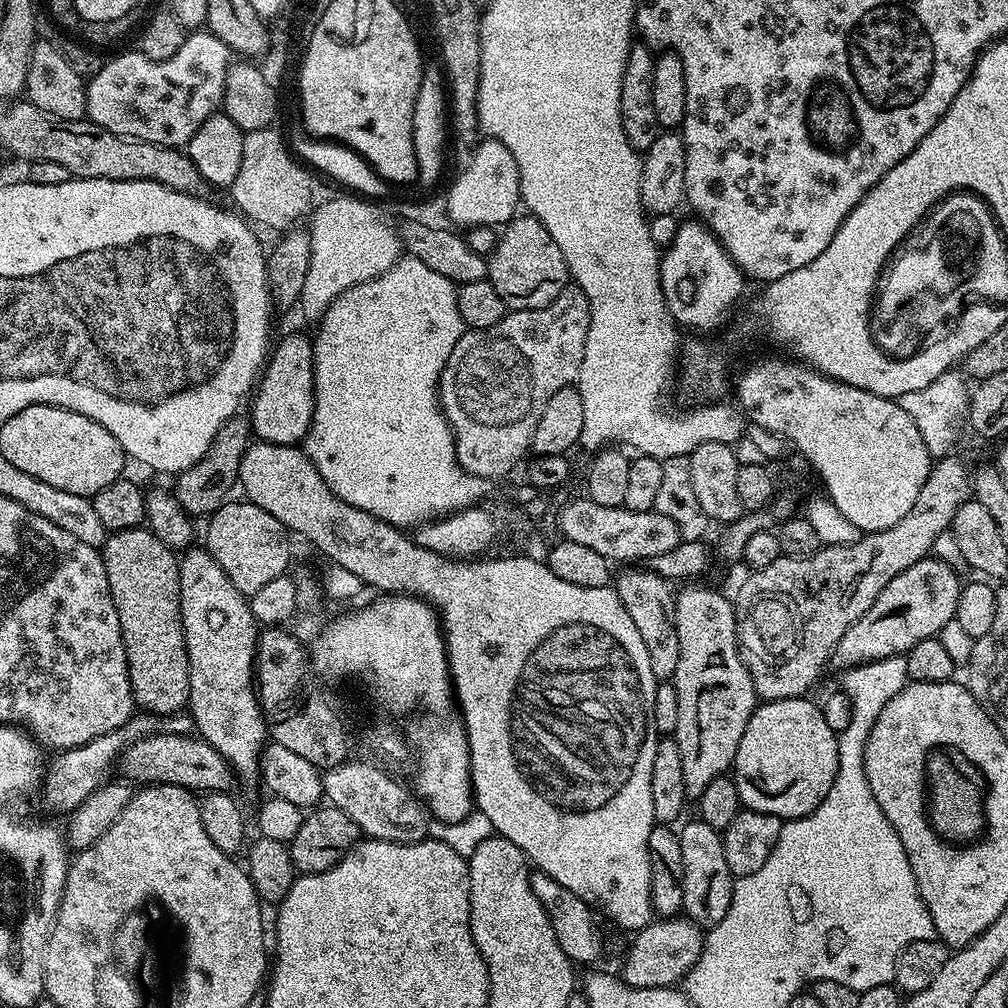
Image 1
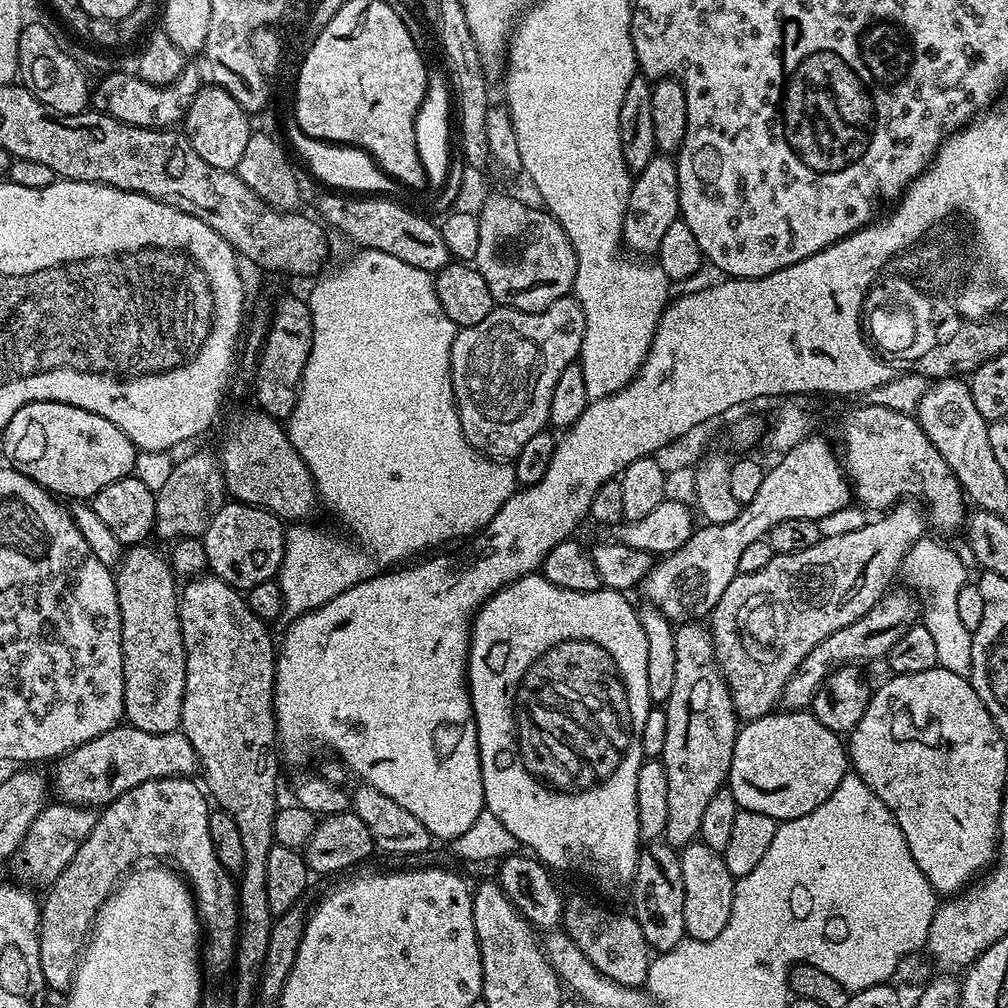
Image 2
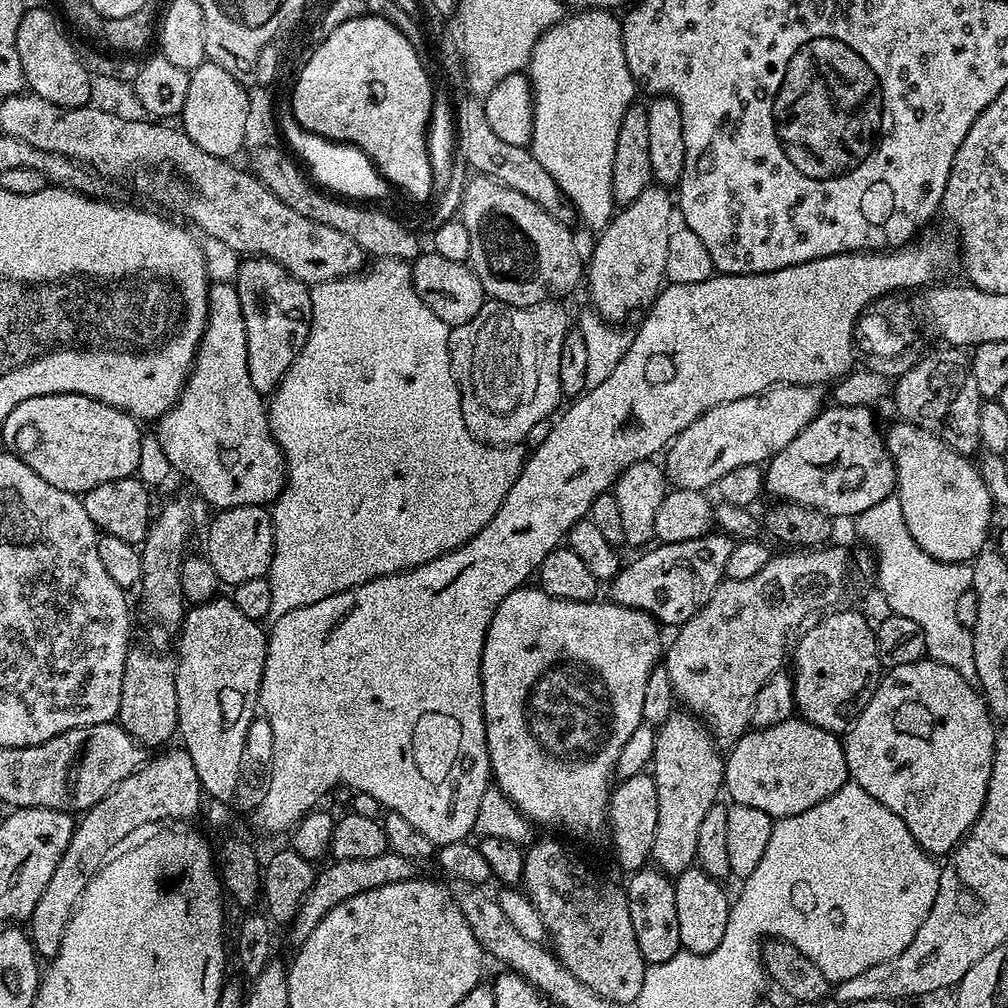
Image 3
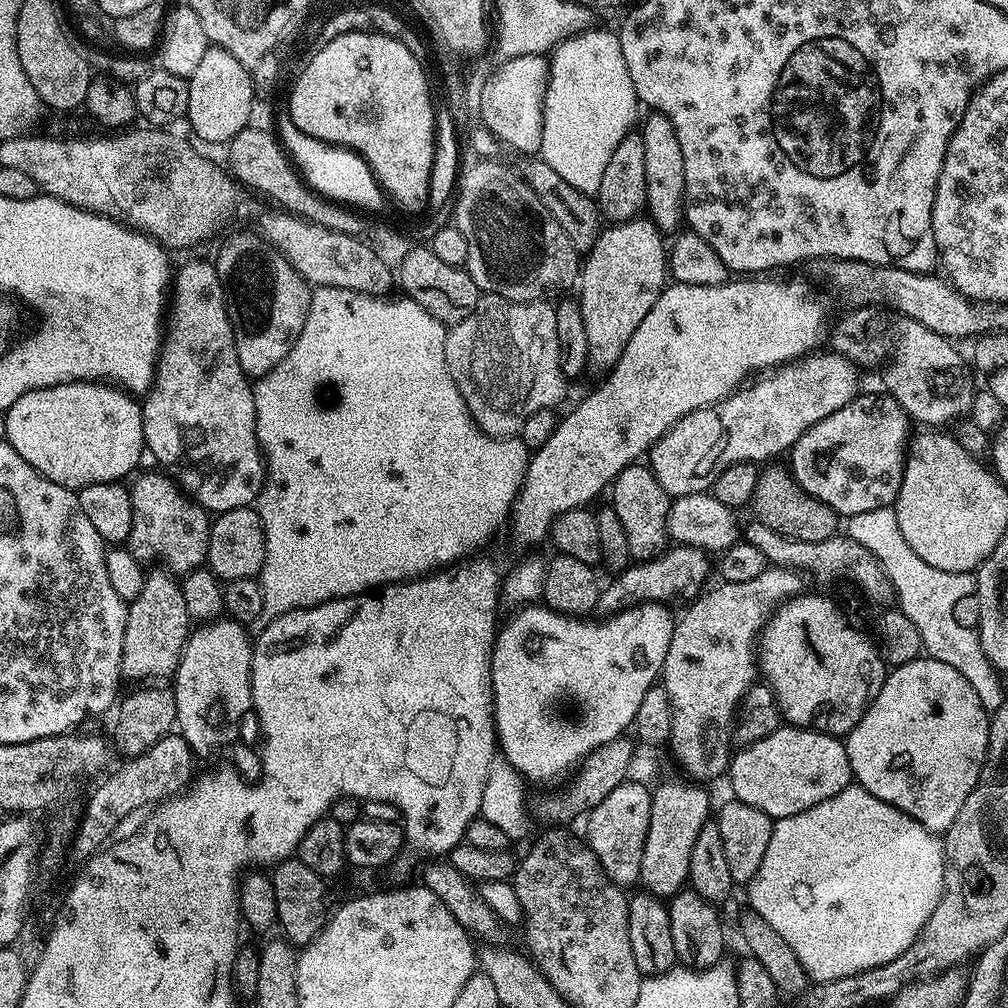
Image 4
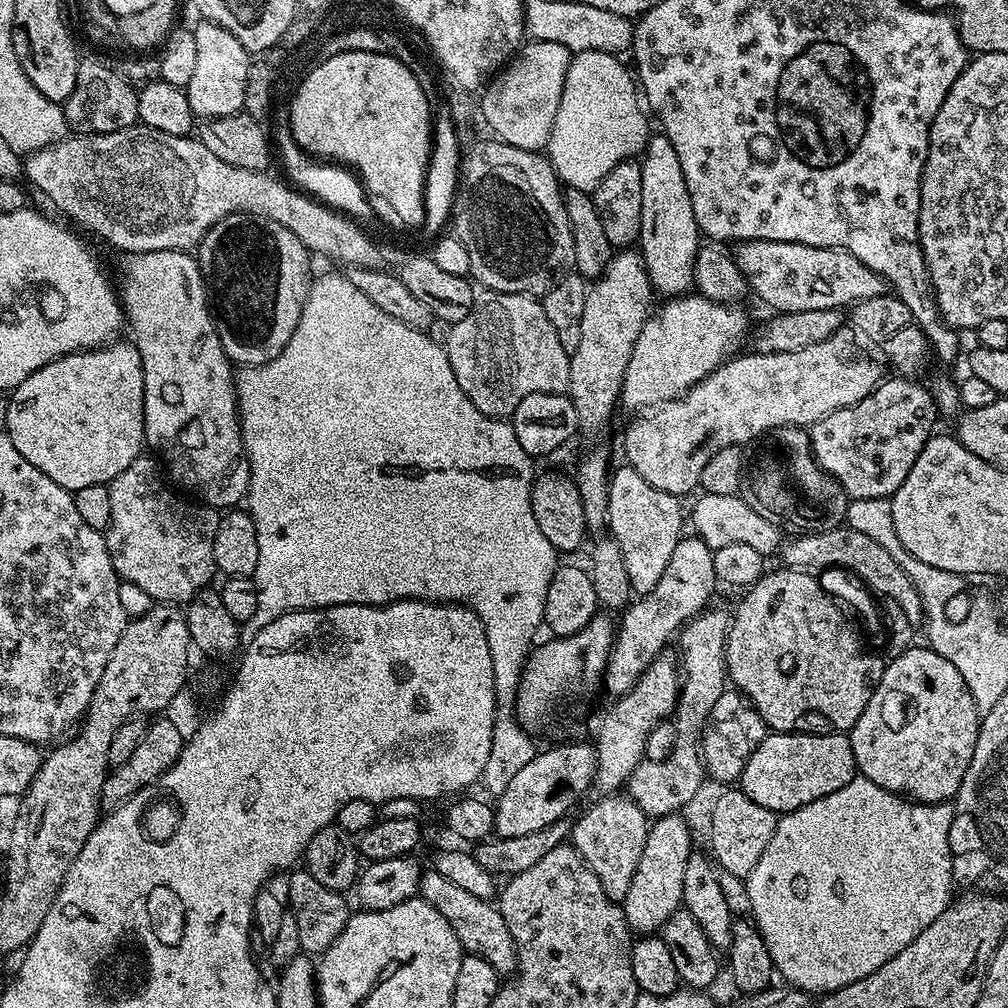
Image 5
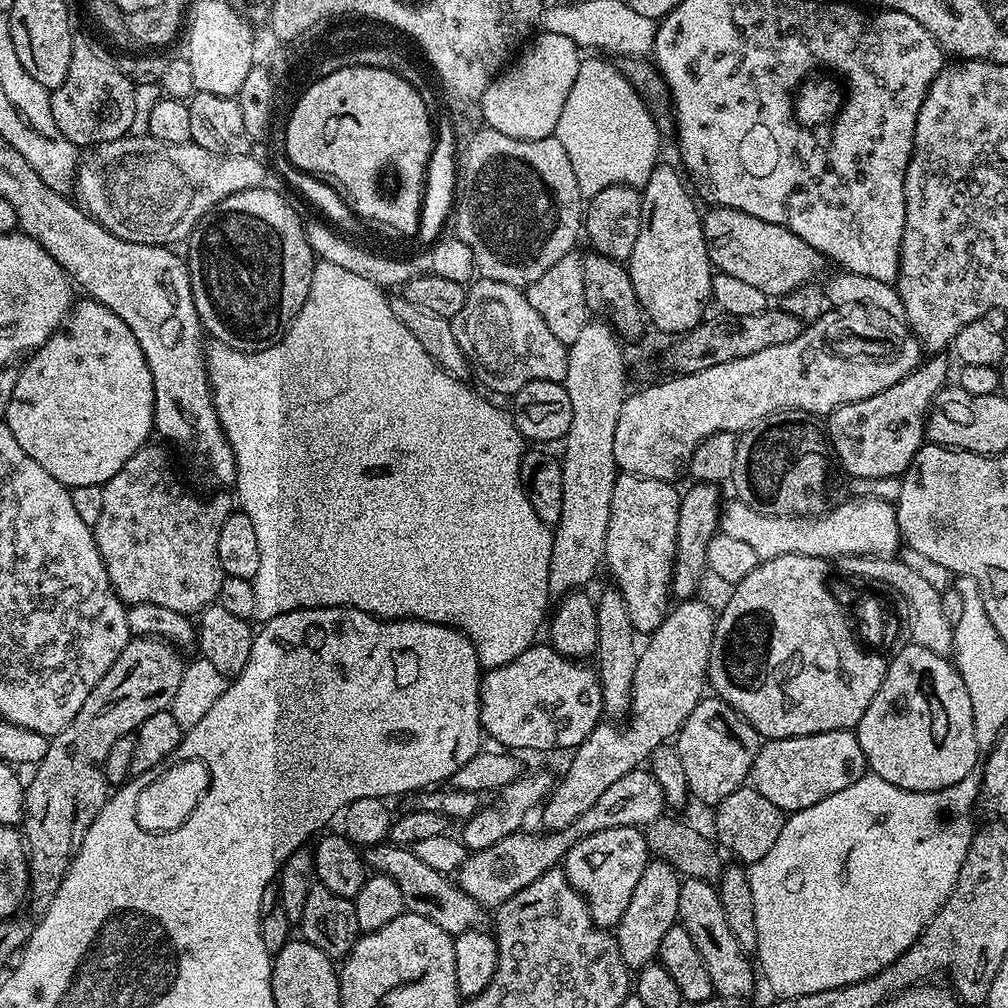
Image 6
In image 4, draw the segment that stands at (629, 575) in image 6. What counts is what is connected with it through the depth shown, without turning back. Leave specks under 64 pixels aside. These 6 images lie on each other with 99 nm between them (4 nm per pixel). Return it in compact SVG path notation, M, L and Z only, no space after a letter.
M640 462L627 464L617 474L610 485L611 492L610 506L618 514L618 522L622 522L622 530L626 530L629 553L637 561L652 559L665 547L666 536L662 529L668 523L668 511L672 509L672 500L668 492L662 490L658 480L654 478L651 467Z

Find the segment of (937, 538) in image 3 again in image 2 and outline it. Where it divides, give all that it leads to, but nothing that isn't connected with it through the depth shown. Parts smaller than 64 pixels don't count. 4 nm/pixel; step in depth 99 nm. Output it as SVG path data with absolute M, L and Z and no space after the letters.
M861 402L857 408L852 408L840 420L840 436L844 439L842 448L842 463L844 471L852 485L855 499L861 500L868 508L887 509L895 505L901 498L919 498L926 509L926 520L940 532L952 532L956 527L963 525L966 520L966 497L964 489L960 487L958 478L946 466L942 454L926 438L922 426L917 422L915 415L898 410L890 410L886 406L874 406Z

